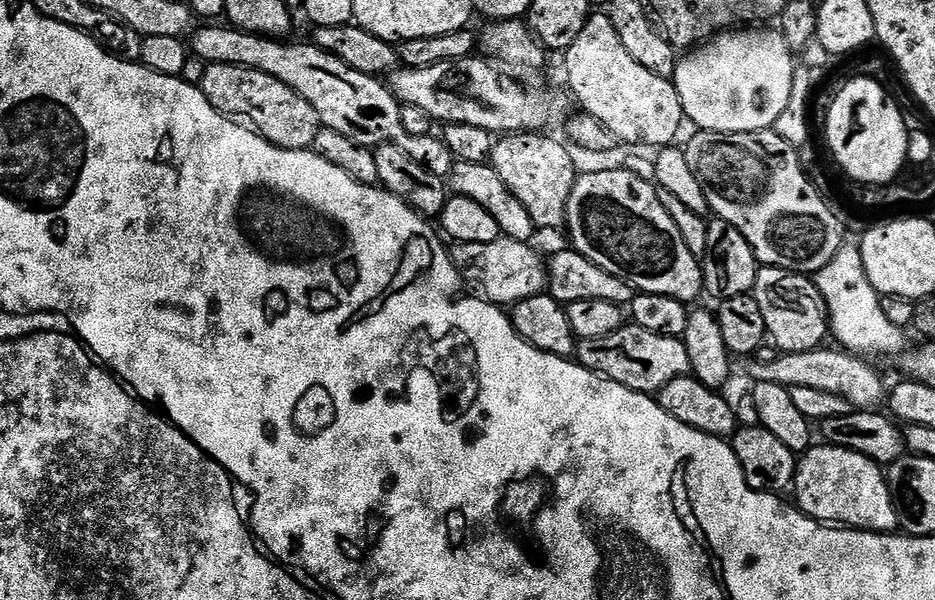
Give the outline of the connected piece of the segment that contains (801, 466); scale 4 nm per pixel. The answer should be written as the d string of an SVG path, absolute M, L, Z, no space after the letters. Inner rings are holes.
M821 443L803 453L796 462L796 478L794 481L795 503L801 512L813 520L821 521L829 526L843 526L854 528L861 532L879 532L892 534L901 527L900 515L896 503L892 500L892 491L888 485L885 469L870 458L858 454L854 450L835 448L830 443Z

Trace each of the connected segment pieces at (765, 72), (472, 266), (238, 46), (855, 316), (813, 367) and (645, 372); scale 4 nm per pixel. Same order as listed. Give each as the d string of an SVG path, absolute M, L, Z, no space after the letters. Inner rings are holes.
M744 26L739 30L729 30L721 32L719 36L713 36L712 39L704 41L703 44L691 49L687 54L681 55L676 61L676 75L674 83L678 90L678 98L682 102L682 110L685 117L689 121L696 123L697 129L706 132L763 132L771 129L775 125L776 120L782 114L782 110L786 110L786 106L790 102L790 90L794 82L794 74L796 73L797 65L792 64L794 53L792 47L786 42L784 33L779 30L773 30L768 26Z
M501 234L494 242L470 242L469 244L453 243L450 248L450 255L454 266L460 272L461 281L465 285L473 284L479 295L487 300L489 304L497 306L514 306L520 300L531 296L541 295L548 287L548 274L546 271L546 260L542 255L532 249L531 243L523 240L515 240Z
M220 26L197 27L190 37L191 51L205 64L233 64L262 70L262 74L270 74L270 78L286 82L290 90L306 98L306 102L314 106L323 127L346 134L346 138L364 148L375 150L381 144L393 144L411 160L430 170L430 174L441 178L451 177L452 167L458 162L456 157L439 135L415 136L406 130L406 126L402 126L402 105L379 75L359 73L342 58L320 49L313 42L288 44L292 42L271 36L253 36L250 32L241 32L239 28L231 26L216 27Z
M845 243L844 247L838 250L838 254L834 254L834 258L830 258L830 262L826 266L822 266L820 272L815 273L814 279L816 288L822 294L824 304L828 308L830 332L834 340L836 336L837 345L860 354L868 354L864 352L897 352L900 354L905 351L905 329L894 326L894 322L890 322L890 318L886 318L886 314L882 314L881 295L874 290L870 278L866 278L866 266L862 266L862 254L855 243Z
M821 346L805 352L786 352L771 363L752 358L747 361L748 372L755 382L778 382L790 389L806 386L810 390L818 390L831 396L845 396L856 410L872 410L883 405L886 400L886 384L884 388L883 378L864 361L867 359L836 346L828 347Z
M631 322L614 330L614 334L579 341L574 356L586 370L645 394L660 393L666 382L674 382L674 378L687 376L692 370L690 354L686 354L683 339L665 338L664 335L654 334L651 330L642 330L642 326Z

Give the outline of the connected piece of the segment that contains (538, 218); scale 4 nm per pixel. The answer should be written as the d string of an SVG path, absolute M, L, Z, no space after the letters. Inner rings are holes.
M514 132L504 134L493 143L490 163L492 169L506 182L510 194L526 206L537 229L560 228L566 224L566 210L570 202L570 190L578 175L572 156L552 136L540 132Z

